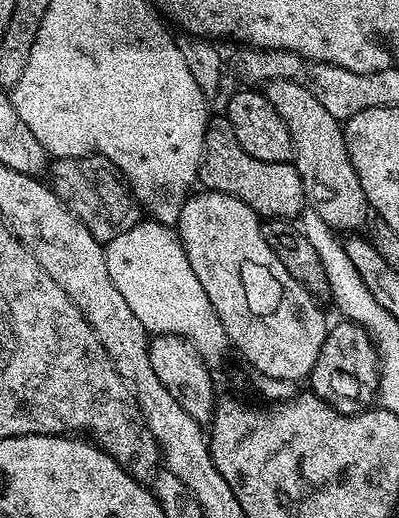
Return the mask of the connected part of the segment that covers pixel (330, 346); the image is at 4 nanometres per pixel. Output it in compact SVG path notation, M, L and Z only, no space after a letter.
M337 320L328 327L319 360L315 360L307 385L335 412L360 414L374 401L377 386L381 383L381 367L377 360L377 348L362 326L348 320Z

